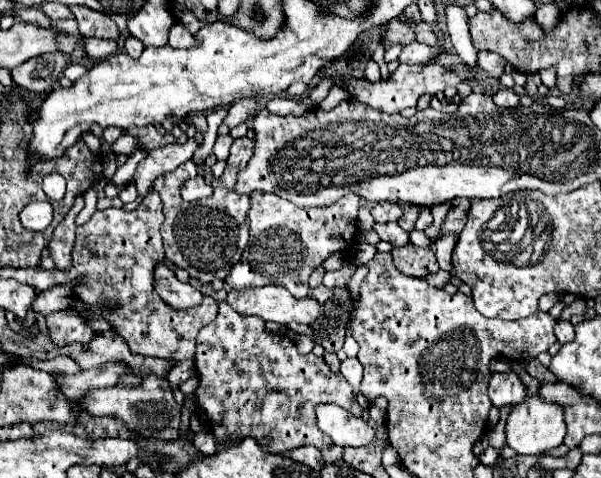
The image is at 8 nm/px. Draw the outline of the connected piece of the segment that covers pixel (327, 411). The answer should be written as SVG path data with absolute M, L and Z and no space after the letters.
M318 405L316 417L320 431L330 435L334 445L364 447L376 439L376 429L338 405Z

